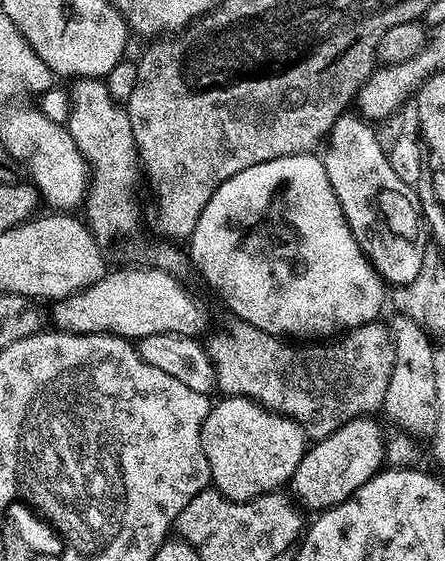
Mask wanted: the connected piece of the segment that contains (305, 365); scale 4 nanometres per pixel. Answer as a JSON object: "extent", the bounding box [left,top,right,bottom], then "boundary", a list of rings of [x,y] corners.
{"extent":[204,320,394,439],"boundary":[[[235,320],[233,324],[231,329],[212,334],[210,342],[207,340],[204,345],[214,368],[214,383],[219,394],[246,397],[281,417],[287,417],[310,439],[328,437],[350,420],[369,418],[385,406],[388,379],[392,379],[394,366],[394,334],[389,324],[382,325],[381,320],[369,321],[355,329],[347,329],[333,339],[302,344],[260,331],[247,321]]]}

